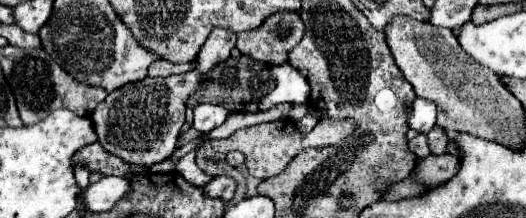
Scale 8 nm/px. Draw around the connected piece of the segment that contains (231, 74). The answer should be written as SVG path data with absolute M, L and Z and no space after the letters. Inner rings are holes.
M248 56L228 58L226 62L214 66L210 72L206 72L206 74L202 76L202 88L188 98L186 106L196 108L196 106L202 104L202 102L210 102L210 104L224 106L226 110L236 108L236 110L240 110L240 112L258 112L258 100L260 100L262 92L270 92L270 88L274 86L274 82L270 80L270 68L272 68L270 64L256 62L256 60L248 58ZM254 74L262 74L262 78L264 78L264 86L262 86L258 92L254 92L254 90L250 88L250 78L252 78Z

